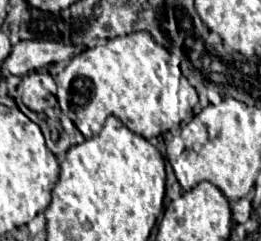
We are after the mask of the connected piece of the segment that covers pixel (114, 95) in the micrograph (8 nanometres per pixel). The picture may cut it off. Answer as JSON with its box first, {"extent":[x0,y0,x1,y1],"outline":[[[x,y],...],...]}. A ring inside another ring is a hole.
{"extent":[56,31,199,139],"outline":[[[134,31],[82,51],[56,77],[56,83],[70,95],[68,116],[86,139],[96,137],[102,131],[108,115],[116,115],[130,131],[142,135],[144,139],[152,139],[164,131],[180,128],[182,123],[188,123],[194,116],[193,108],[199,101],[198,93],[183,76],[180,62],[168,49],[156,45],[148,31]]]}

